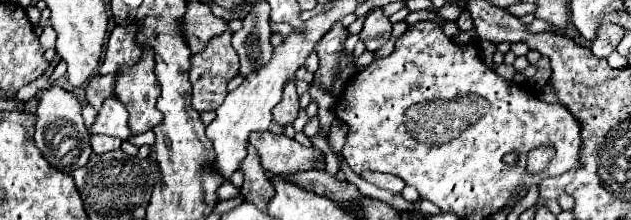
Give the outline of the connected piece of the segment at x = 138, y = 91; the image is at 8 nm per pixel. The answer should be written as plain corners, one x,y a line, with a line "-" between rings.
145,47
139,61
131,65
121,65
119,71
115,73
115,97
125,105
129,111
129,129
133,133
145,133
151,131
155,125
163,121
163,115
157,111
155,103
159,97
159,81
155,79
155,59
154,52
150,47

